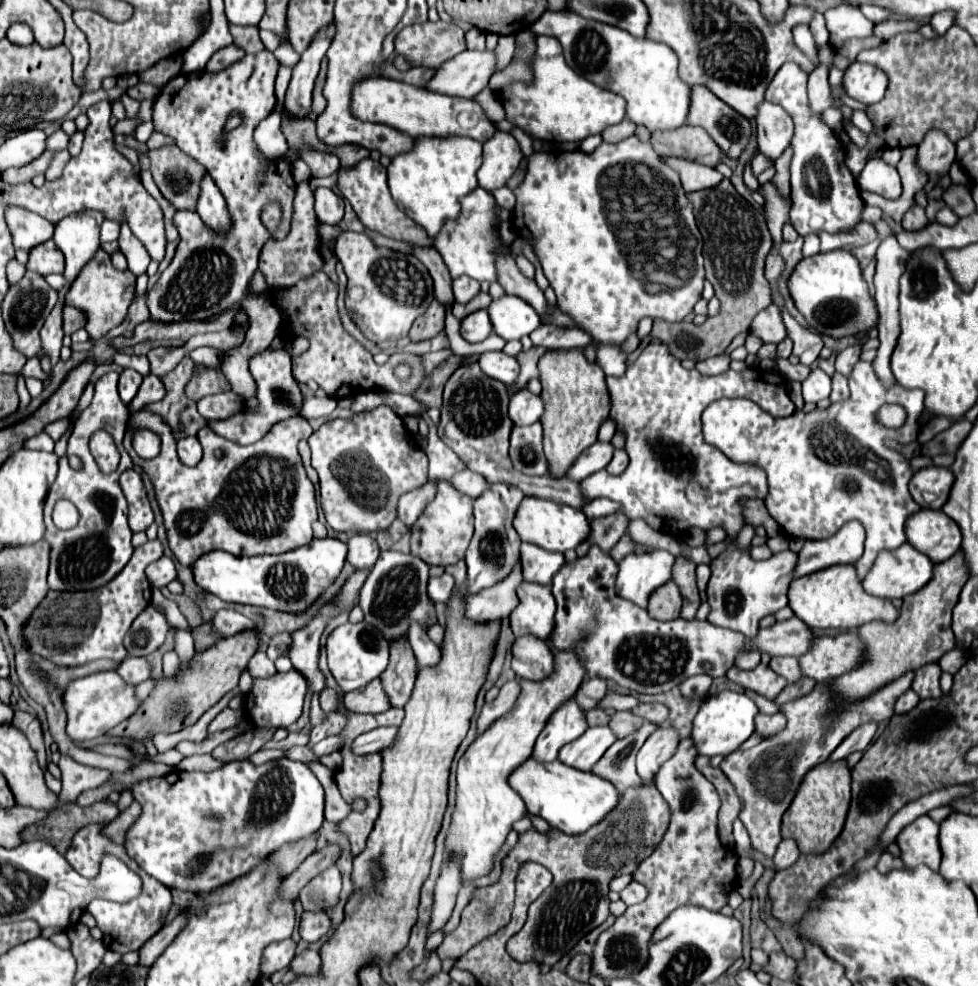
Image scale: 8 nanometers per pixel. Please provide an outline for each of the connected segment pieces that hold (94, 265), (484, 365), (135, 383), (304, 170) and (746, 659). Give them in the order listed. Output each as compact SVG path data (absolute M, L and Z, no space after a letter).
M98 250L96 256L90 260L90 266L84 266L74 284L66 294L66 306L78 308L86 316L84 330L90 334L92 340L102 338L110 326L122 324L126 318L128 306L132 304L132 278L136 278L130 270L116 270L110 262L110 254Z
M484 352L484 354L480 354L478 364L486 376L504 382L510 388L514 386L514 382L518 380L518 374L520 374L518 360L504 352Z
M124 370L122 372L118 390L120 390L120 398L122 398L124 404L128 404L136 396L140 384L142 384L142 376L136 370Z
M296 160L296 162L292 164L292 176L294 176L296 184L298 184L298 182L302 182L302 180L310 180L310 178L312 178L312 176L310 176L308 166L306 166L302 160Z
M746 652L746 654L740 654L736 658L736 666L742 668L742 670L752 670L754 666L758 666L760 662L760 654L758 652Z

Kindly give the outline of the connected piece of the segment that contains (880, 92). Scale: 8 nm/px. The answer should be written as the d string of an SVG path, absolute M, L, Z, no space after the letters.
M854 62L844 76L844 90L850 98L856 98L864 104L876 104L884 98L888 86L886 74L864 62Z

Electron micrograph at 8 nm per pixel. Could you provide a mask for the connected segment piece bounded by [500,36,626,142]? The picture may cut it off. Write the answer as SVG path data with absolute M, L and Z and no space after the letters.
M552 36L536 38L536 58L534 58L534 84L512 84L500 94L502 106L506 110L506 120L514 122L524 132L530 132L538 140L556 142L580 142L586 136L602 134L608 126L618 124L624 114L624 98L614 92L602 90L594 82L578 76L562 56L562 46Z

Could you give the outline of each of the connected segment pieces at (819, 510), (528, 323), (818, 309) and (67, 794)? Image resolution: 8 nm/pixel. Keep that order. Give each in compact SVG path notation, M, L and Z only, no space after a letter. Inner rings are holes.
M860 360L850 374L850 398L846 402L838 402L828 406L826 410L812 412L794 412L788 418L772 418L764 412L756 402L736 398L736 400L716 400L702 414L702 432L704 440L716 448L720 448L732 462L758 466L768 476L768 496L764 500L768 514L782 526L782 530L790 536L806 536L808 540L824 540L834 536L846 522L858 520L866 530L866 550L860 560L854 562L856 574L860 580L866 578L870 566L882 550L894 550L902 542L906 542L904 522L910 514L918 512L920 506L908 492L908 482L914 474L910 460L884 444L884 440L898 440L902 444L910 444L918 440L920 434L920 414L924 410L924 392L908 390L894 382L894 386L886 388L878 382L878 374L874 374L872 362ZM882 404L900 404L904 406L908 418L902 428L892 430L880 426L874 418Z
M502 296L488 306L488 314L494 332L504 340L520 340L532 334L540 326L540 316L536 310L516 296Z
M832 250L804 258L788 282L796 308L804 314L810 328L832 338L856 336L878 326L878 308L868 292L858 258L848 250Z
M66 754L60 756L58 766L62 770L62 792L58 794L60 802L72 802L72 800L76 800L80 792L90 790L90 788L98 788L110 776L108 770L78 764L76 760L72 760Z

